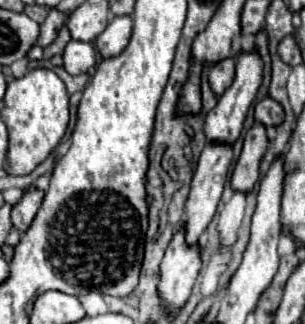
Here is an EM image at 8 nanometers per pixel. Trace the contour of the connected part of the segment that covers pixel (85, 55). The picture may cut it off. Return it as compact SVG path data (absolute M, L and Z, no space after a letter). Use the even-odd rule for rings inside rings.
M70 40L62 56L64 56L64 70L68 74L84 74L96 64L96 50L88 42Z

